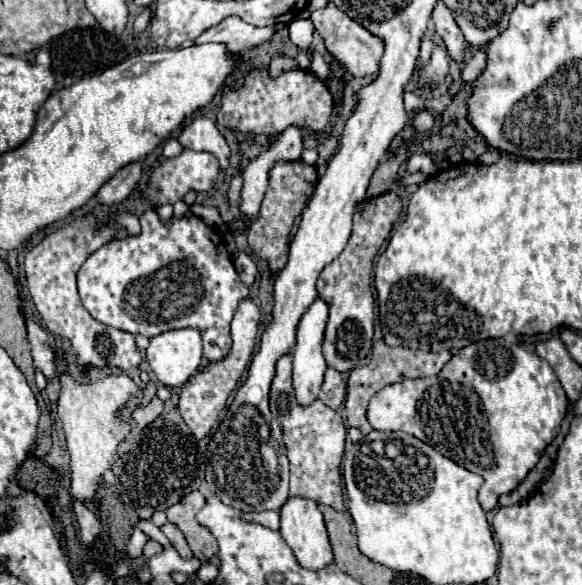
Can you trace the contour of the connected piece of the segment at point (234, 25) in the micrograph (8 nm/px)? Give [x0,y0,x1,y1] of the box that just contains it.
[195,16,275,56]

